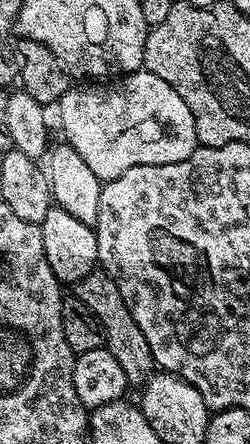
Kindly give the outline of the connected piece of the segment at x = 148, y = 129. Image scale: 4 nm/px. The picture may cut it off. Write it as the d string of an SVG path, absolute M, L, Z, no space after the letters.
M143 68L136 70L132 74L117 77L115 80L109 81L107 84L73 85L60 98L58 109L60 109L60 126L64 129L65 136L68 137L65 138L67 145L72 146L74 152L78 152L78 156L82 156L82 160L86 160L86 164L90 167L90 172L94 172L94 176L98 176L101 183L106 183L110 180L114 180L118 176L122 176L122 172L130 172L130 168L134 168L135 166L178 164L178 160L186 160L186 156L193 154L198 145L196 141L194 116L190 112L190 108L186 108L186 100L182 100L182 96L178 96L178 92L174 92L174 88L170 88L170 84L166 84L166 80L158 80L158 76L154 76L151 72Z

